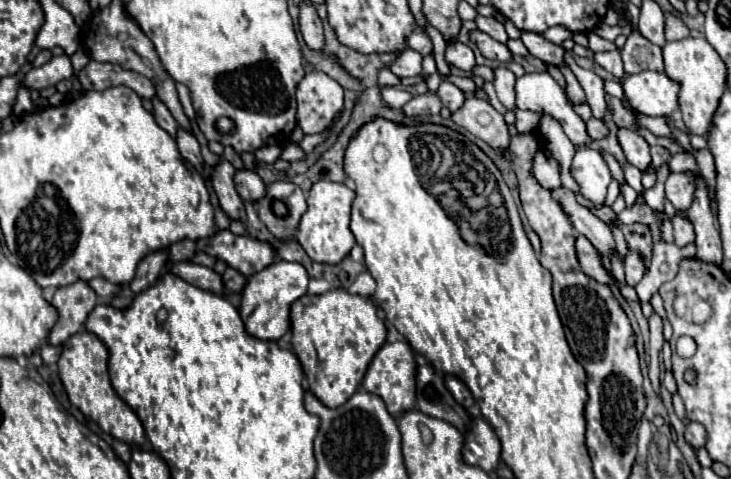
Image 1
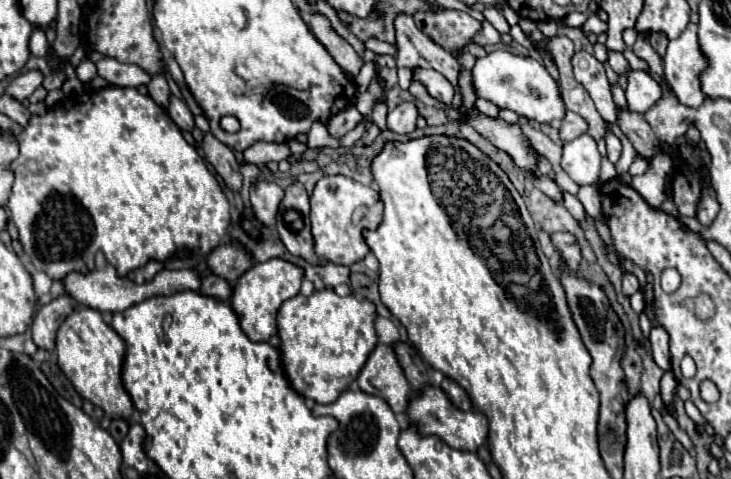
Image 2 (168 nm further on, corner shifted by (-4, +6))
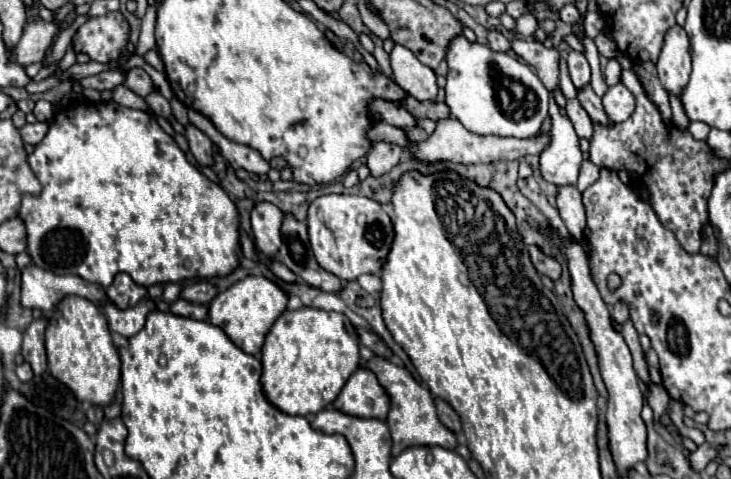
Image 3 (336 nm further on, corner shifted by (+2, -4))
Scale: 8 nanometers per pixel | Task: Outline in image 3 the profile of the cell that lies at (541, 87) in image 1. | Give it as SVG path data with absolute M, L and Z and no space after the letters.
M455 35L445 51L449 65L445 83L445 103L451 117L459 119L475 135L501 135L527 139L535 137L547 117L549 93L533 73L509 53L497 53L485 43L471 43L465 35Z

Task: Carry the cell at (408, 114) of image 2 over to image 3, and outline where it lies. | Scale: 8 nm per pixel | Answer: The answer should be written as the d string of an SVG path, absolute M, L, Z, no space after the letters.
M375 143L371 153L367 155L365 165L369 167L371 177L381 177L389 173L401 159L401 149L391 143Z

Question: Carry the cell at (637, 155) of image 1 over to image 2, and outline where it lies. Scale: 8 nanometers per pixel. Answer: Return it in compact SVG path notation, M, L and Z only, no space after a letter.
M577 51L573 55L573 73L575 79L589 91L599 115L607 123L617 125L617 105L611 97L611 85L605 77L603 65L587 51Z

